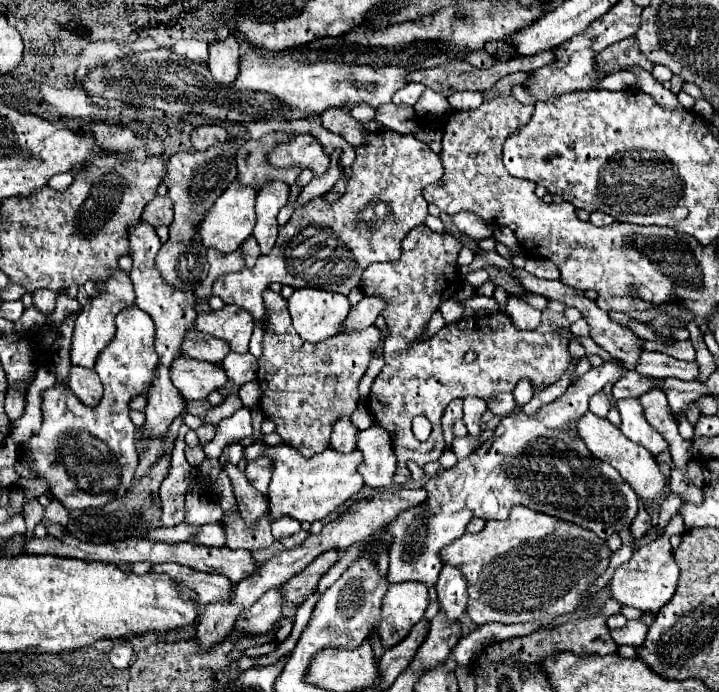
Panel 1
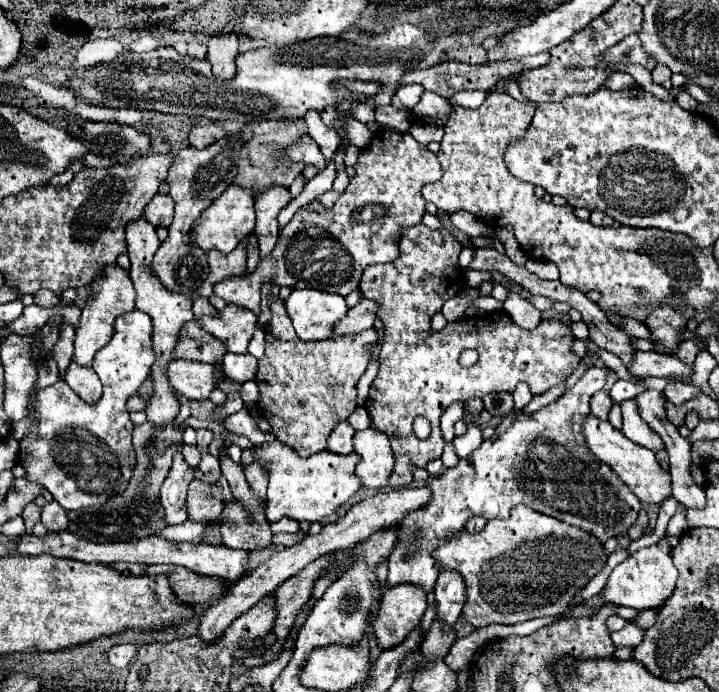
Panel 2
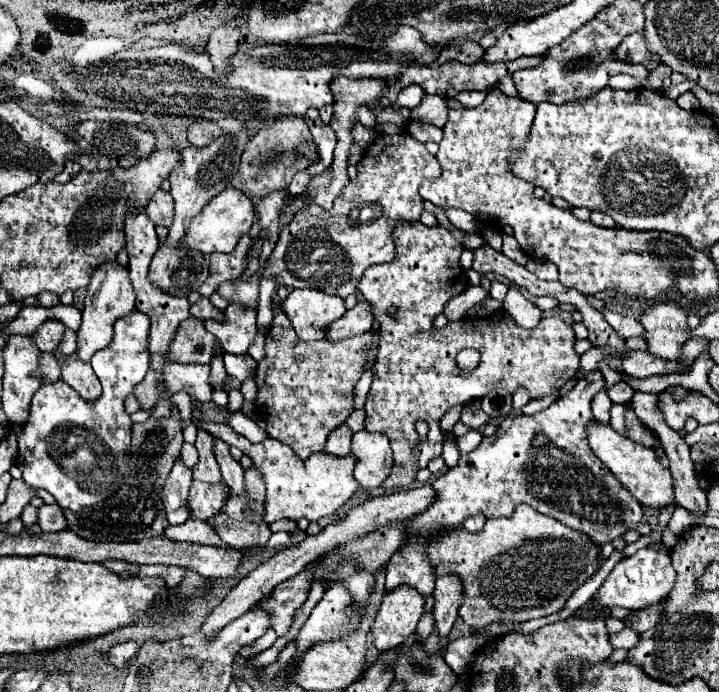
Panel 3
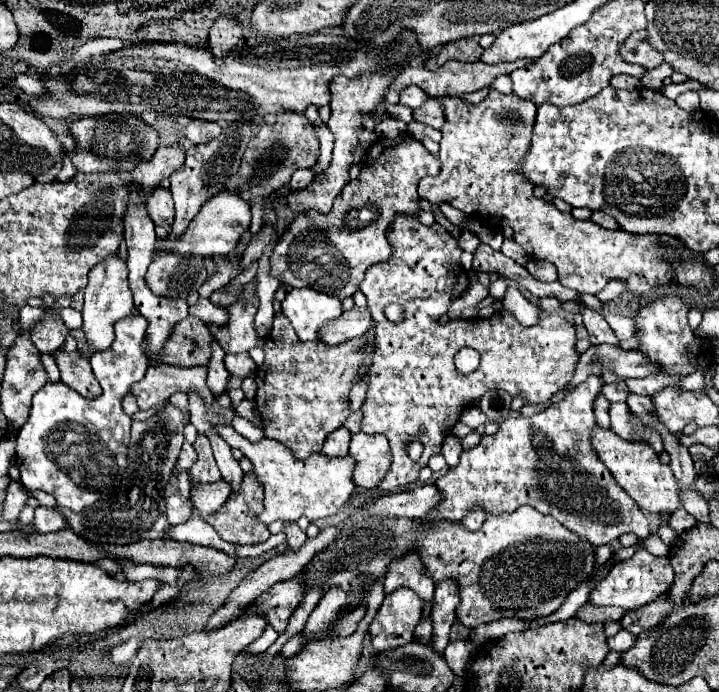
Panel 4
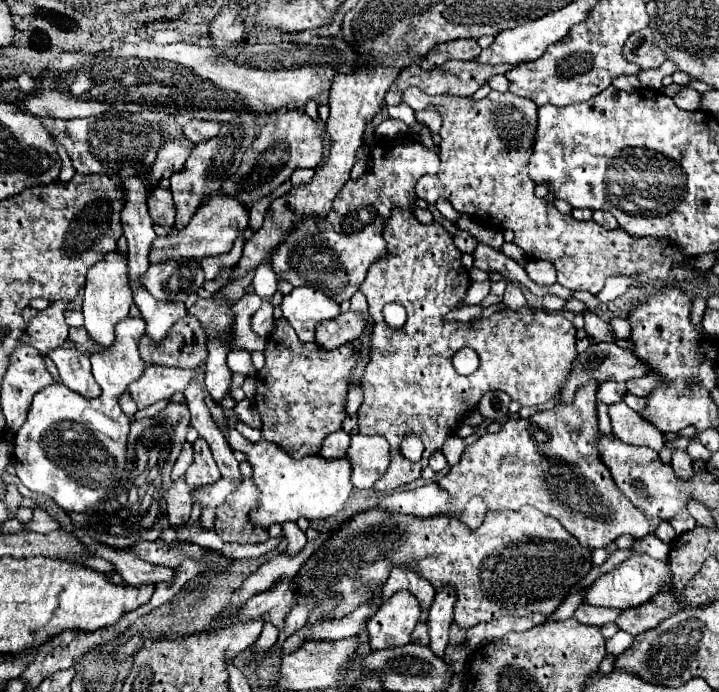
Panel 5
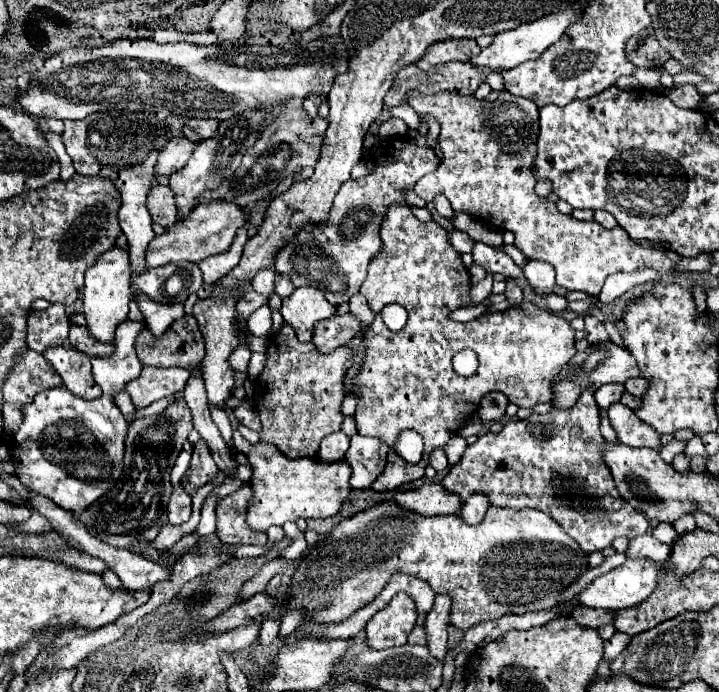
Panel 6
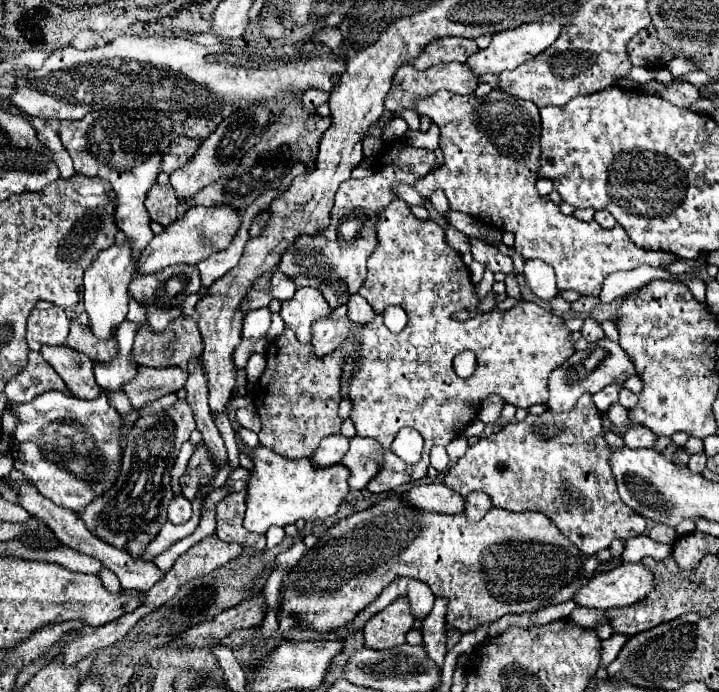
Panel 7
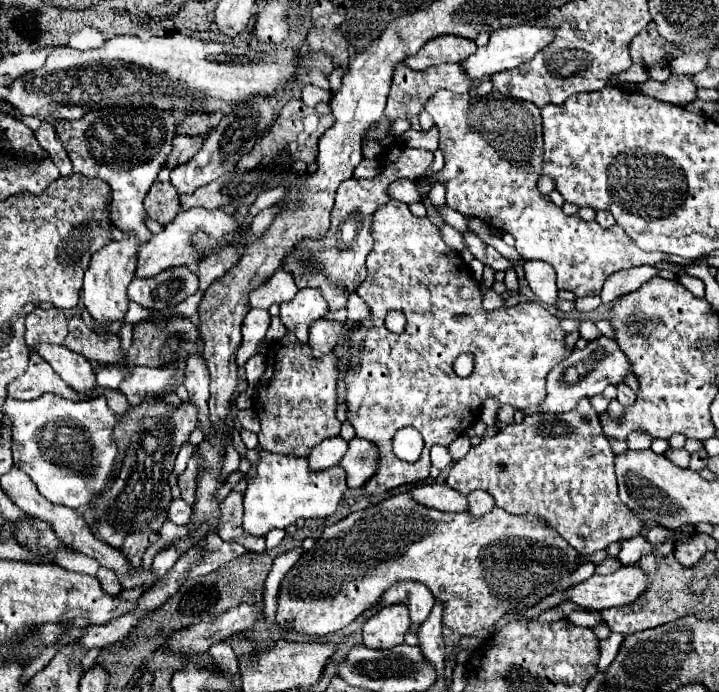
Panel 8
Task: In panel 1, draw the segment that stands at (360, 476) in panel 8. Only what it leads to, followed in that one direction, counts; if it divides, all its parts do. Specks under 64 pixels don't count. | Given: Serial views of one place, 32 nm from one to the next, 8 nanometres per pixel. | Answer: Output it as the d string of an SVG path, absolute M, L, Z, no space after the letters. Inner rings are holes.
M372 426L368 430L362 430L358 436L358 448L364 454L364 462L360 464L360 474L364 476L366 486L372 488L392 488L394 486L394 474L396 474L396 456L392 452L391 438L388 432L384 432L384 428L380 426Z

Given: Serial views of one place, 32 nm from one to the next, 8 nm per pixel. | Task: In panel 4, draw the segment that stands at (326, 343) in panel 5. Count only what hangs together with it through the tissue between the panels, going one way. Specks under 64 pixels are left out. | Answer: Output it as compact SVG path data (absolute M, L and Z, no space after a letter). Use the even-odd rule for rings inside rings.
M352 308L344 312L340 318L332 320L330 324L324 324L320 328L320 340L330 346L336 346L344 340L366 334L370 326L372 326L372 316L368 308Z

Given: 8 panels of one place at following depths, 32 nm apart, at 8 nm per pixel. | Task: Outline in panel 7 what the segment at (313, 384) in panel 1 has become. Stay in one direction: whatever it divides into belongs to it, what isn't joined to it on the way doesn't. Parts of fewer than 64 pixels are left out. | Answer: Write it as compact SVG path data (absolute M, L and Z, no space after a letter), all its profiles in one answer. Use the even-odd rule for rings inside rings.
M286 328L282 336L272 340L266 350L266 370L254 386L254 404L262 420L260 444L288 458L310 458L322 438L340 432L340 426L342 426L342 418L338 416L338 404L342 400L340 378L342 378L342 368L346 364L346 358L348 356L342 348L326 356L316 356L312 352L312 344L310 342L300 344L290 328Z

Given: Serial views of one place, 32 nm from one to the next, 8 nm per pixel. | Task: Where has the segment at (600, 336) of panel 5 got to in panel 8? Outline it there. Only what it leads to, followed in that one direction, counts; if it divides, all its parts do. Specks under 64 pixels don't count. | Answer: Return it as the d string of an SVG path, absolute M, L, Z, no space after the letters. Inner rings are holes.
M586 320L586 322L580 326L580 336L582 336L584 340L592 342L592 340L596 340L596 336L602 336L602 332L596 328L596 324L594 324L594 322Z

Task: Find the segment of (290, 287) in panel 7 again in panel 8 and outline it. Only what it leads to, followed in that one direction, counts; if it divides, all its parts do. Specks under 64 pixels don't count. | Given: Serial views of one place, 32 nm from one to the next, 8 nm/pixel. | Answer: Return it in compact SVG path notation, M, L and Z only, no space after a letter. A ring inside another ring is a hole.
M278 268L264 286L260 286L258 290L254 290L250 294L248 306L250 308L270 308L270 304L274 304L274 302L282 304L286 300L292 300L296 296L296 292L298 292L298 288L294 284L292 274Z

